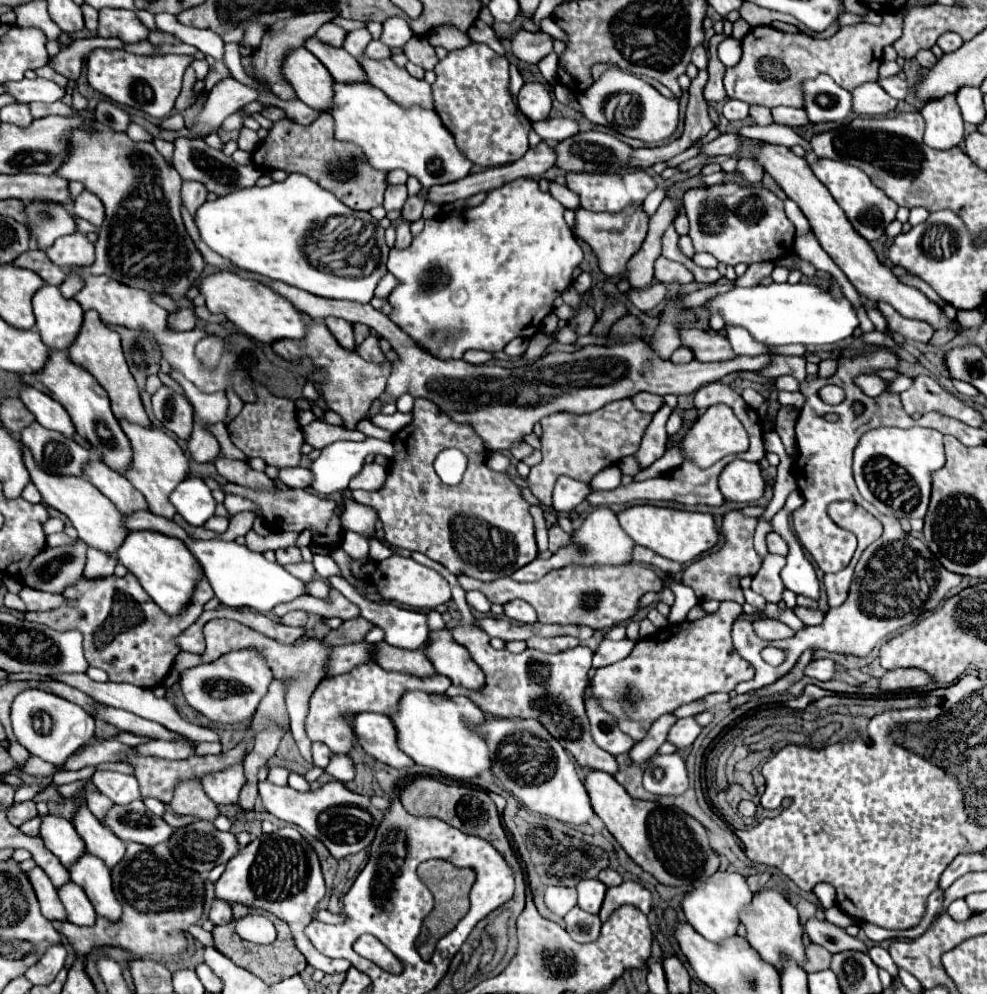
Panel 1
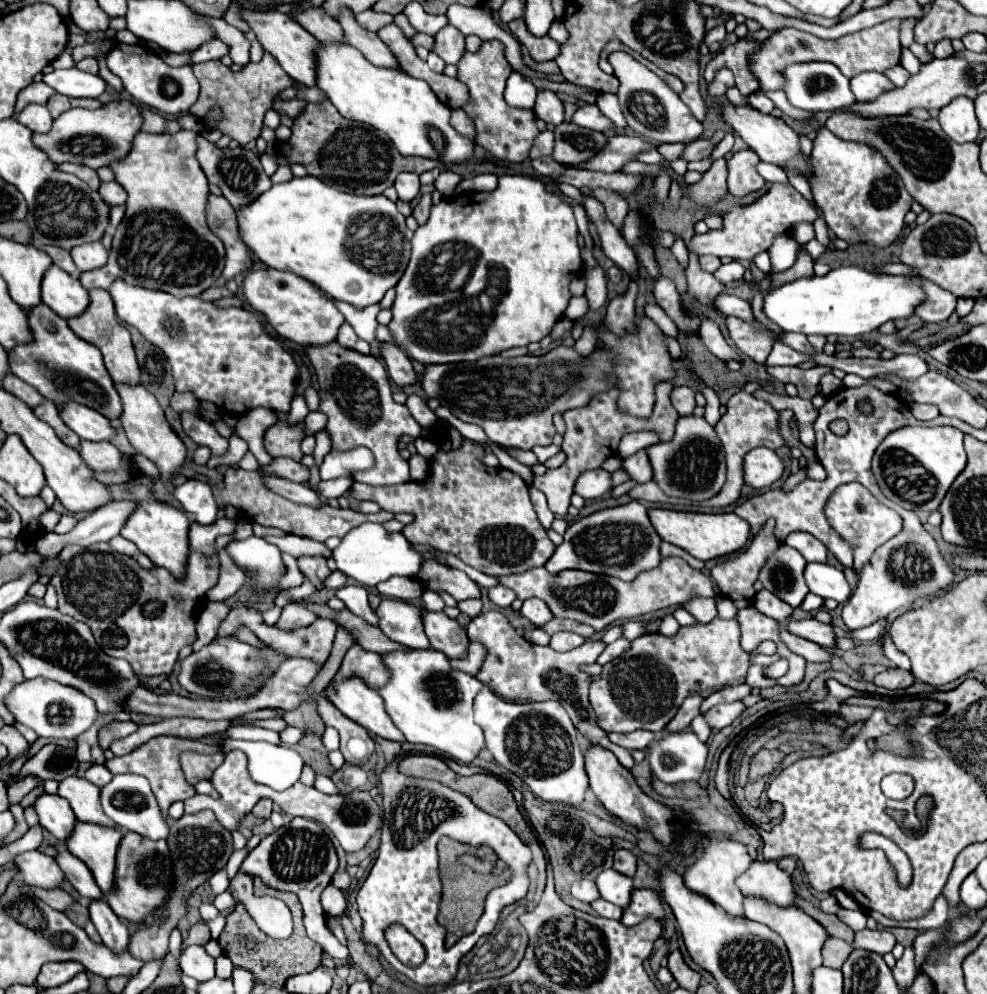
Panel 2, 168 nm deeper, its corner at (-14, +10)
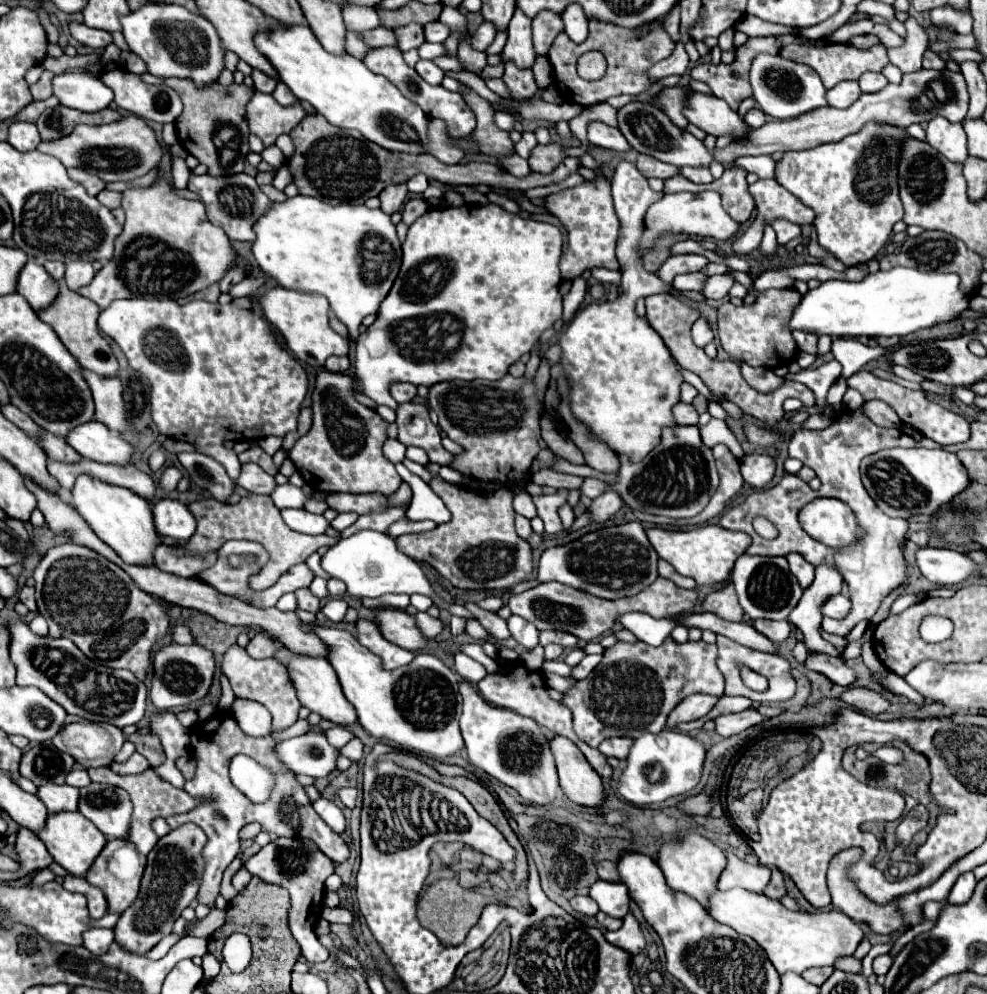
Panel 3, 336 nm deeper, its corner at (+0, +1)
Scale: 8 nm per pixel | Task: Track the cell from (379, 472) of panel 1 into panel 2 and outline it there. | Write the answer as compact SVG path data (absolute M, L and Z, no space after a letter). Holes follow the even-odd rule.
M337 340L321 346L305 346L305 354L319 376L319 408L327 414L327 430L331 434L333 448L347 450L353 446L367 446L375 456L375 466L371 470L357 472L355 480L371 486L407 482L409 464L399 456L397 440L401 434L419 436L423 428L409 414L405 404L397 404L391 398L391 384L383 362L371 354L351 352L351 348L343 348Z

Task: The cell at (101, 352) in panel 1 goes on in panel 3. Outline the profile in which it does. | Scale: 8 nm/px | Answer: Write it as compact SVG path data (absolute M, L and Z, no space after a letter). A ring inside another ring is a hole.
M63 279L59 281L59 285L61 285L61 289L57 295L57 301L53 301L51 307L37 311L39 319L53 327L53 331L57 333L61 343L67 347L67 351L77 359L77 363L83 369L95 371L97 375L117 375L117 359L115 359L109 343L101 337L101 333L97 329L97 317L101 313L99 307L93 301L81 297L79 293L69 291Z

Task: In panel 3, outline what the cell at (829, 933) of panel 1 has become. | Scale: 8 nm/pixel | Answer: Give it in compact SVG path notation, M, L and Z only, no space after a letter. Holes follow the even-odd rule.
M881 955L881 957L877 957L877 959L873 961L873 971L875 971L875 975L885 975L885 973L889 971L891 963L893 963L891 955Z

